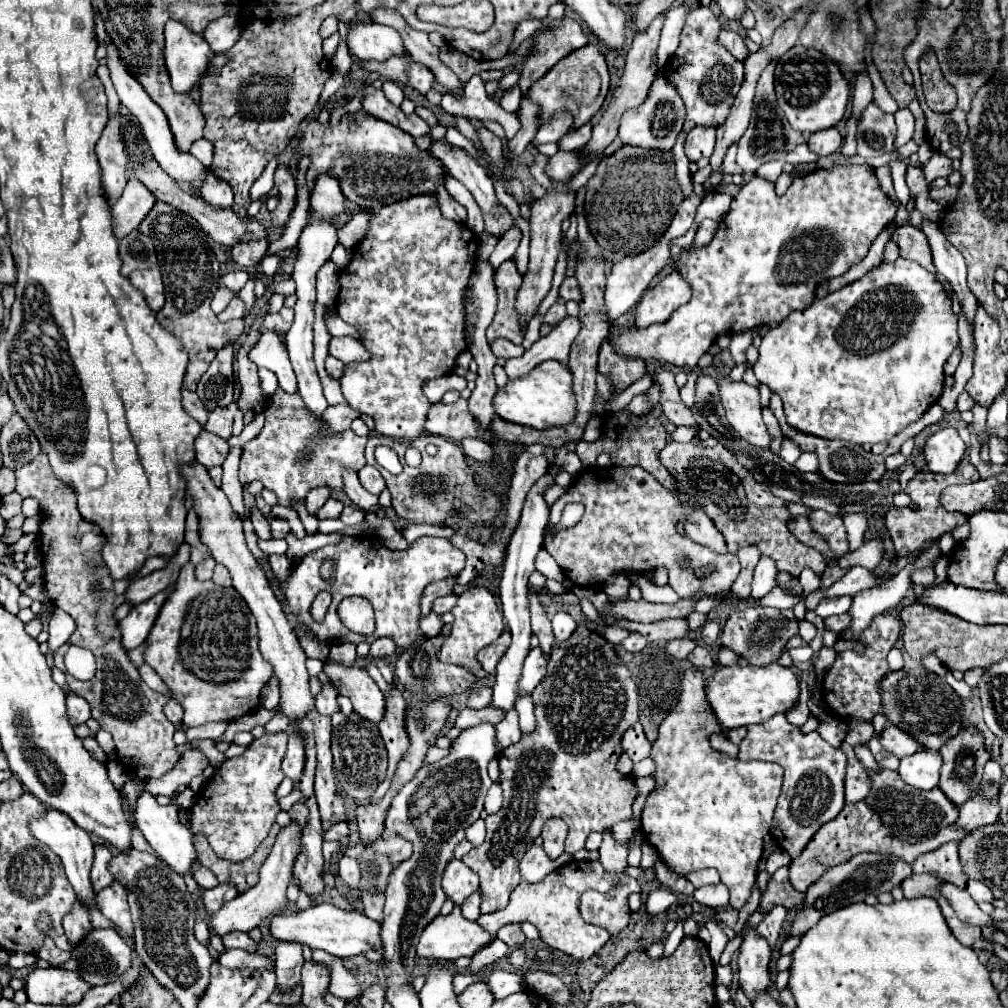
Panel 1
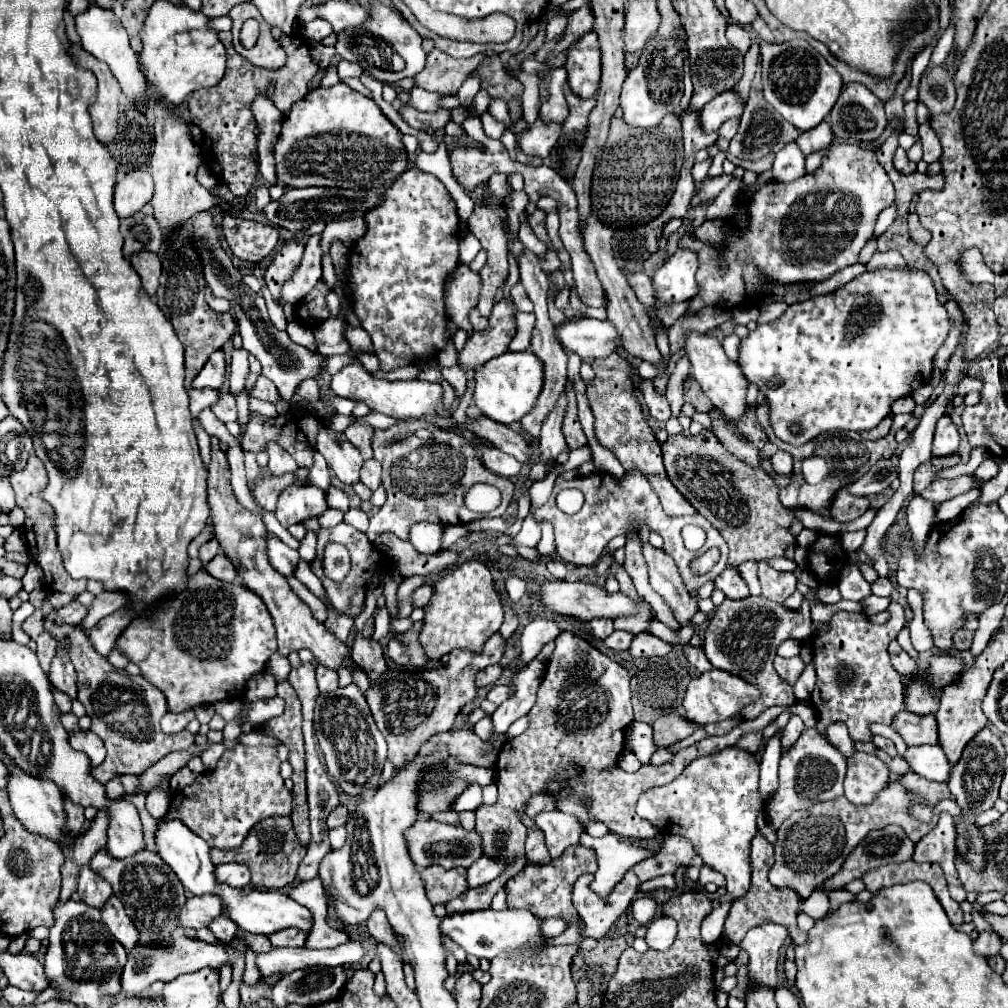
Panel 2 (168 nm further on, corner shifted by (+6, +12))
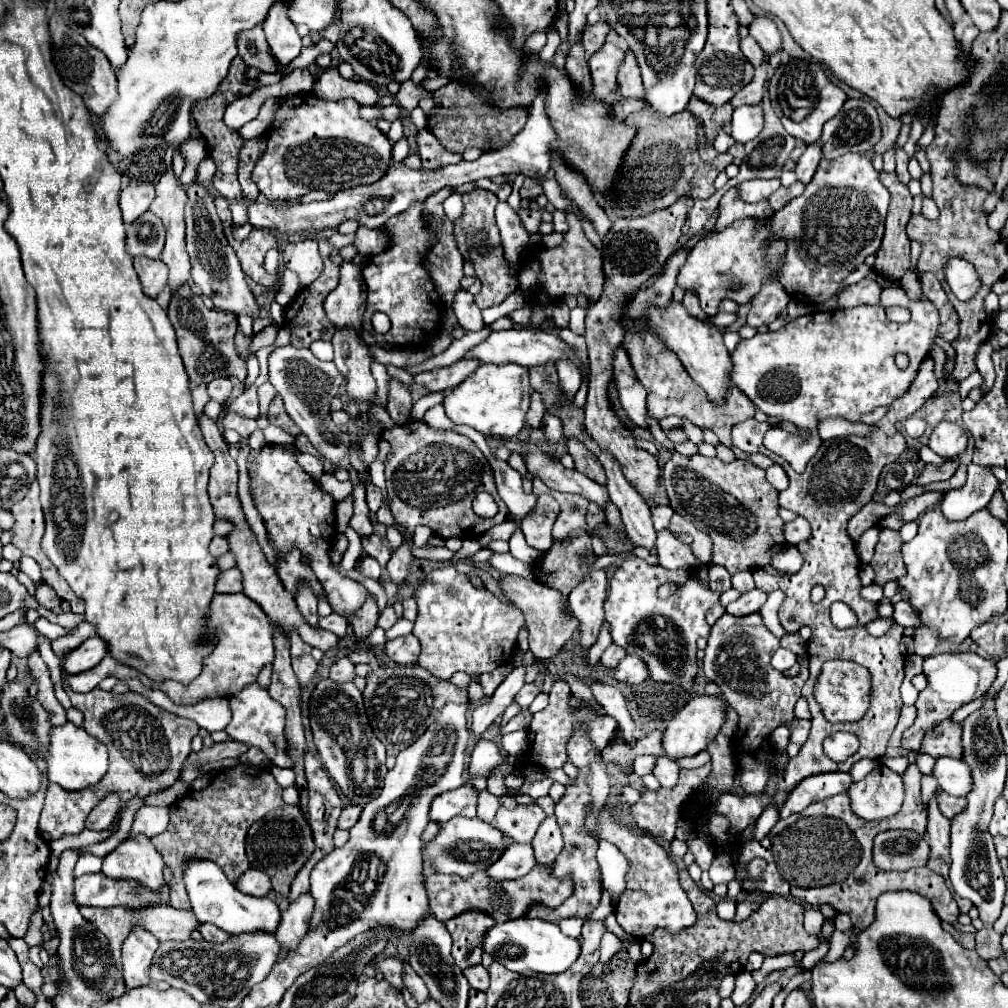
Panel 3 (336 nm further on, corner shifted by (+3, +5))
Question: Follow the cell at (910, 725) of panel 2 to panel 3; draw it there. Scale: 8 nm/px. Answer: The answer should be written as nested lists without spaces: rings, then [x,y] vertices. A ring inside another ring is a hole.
[[[941,721],[929,729],[921,741],[923,753],[931,757],[955,757],[961,759],[961,727],[957,723]]]

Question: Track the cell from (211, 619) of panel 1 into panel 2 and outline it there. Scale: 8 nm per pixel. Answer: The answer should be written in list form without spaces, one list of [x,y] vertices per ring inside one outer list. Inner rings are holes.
[[[200,570],[198,574],[192,574],[188,586],[190,586],[190,588],[184,590],[180,596],[174,596],[174,598],[170,598],[170,600],[164,600],[164,602],[160,602],[152,612],[140,616],[140,618],[134,618],[134,622],[122,632],[122,636],[118,636],[116,646],[114,646],[122,656],[126,656],[132,664],[136,664],[136,666],[140,668],[140,674],[142,674],[150,684],[154,684],[158,690],[164,692],[164,696],[166,696],[166,700],[168,700],[170,712],[182,712],[182,710],[188,710],[188,708],[196,708],[196,706],[200,706],[200,704],[214,704],[214,702],[218,702],[218,700],[234,700],[234,698],[238,698],[238,696],[242,698],[242,696],[244,696],[244,688],[246,688],[246,682],[250,680],[250,676],[256,674],[256,672],[262,672],[264,666],[266,666],[266,662],[268,662],[268,658],[270,658],[270,654],[276,652],[276,648],[278,648],[278,644],[276,644],[276,630],[274,630],[272,618],[270,618],[270,614],[268,614],[268,610],[266,610],[262,598],[254,596],[248,588],[242,588],[238,582],[222,582],[222,580],[216,580],[216,578],[212,578],[206,570]]]

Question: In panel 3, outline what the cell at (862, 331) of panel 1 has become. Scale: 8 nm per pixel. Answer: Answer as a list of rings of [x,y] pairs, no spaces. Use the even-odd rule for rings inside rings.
[[[887,287],[881,291],[879,305],[857,305],[851,309],[835,309],[835,311],[819,311],[809,313],[797,319],[791,319],[785,327],[771,333],[757,333],[751,339],[741,339],[737,349],[731,353],[733,361],[733,383],[739,387],[763,413],[769,417],[775,417],[777,423],[793,423],[797,427],[811,429],[809,439],[801,439],[797,435],[791,435],[783,431],[781,427],[771,427],[771,431],[765,433],[765,447],[777,455],[781,455],[785,461],[791,463],[791,467],[797,473],[805,471],[805,465],[809,459],[817,453],[821,447],[819,437],[819,423],[829,417],[843,417],[851,423],[861,423],[861,417],[871,413],[875,407],[891,405],[895,399],[903,397],[907,389],[911,387],[913,379],[917,377],[919,365],[929,355],[931,347],[935,345],[935,339],[939,335],[939,311],[931,301],[911,301],[907,293],[899,287]],[[887,307],[909,307],[911,321],[909,323],[895,323],[889,321],[885,315]],[[905,353],[909,357],[909,367],[903,371],[895,365],[895,355]]]

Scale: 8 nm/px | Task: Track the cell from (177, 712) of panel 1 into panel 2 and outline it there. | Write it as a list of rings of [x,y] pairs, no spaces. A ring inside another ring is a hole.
[[[184,710],[184,712],[180,712],[180,714],[168,712],[168,714],[162,718],[162,730],[164,730],[166,734],[182,732],[190,720],[194,720],[194,710]]]

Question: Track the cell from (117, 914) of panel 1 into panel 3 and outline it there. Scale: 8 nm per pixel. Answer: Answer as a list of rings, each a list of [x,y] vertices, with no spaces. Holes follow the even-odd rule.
[[[133,925],[129,935],[123,939],[123,947],[121,947],[123,975],[129,987],[141,987],[149,983],[147,967],[151,965],[151,957],[157,947],[159,941],[149,931]]]

